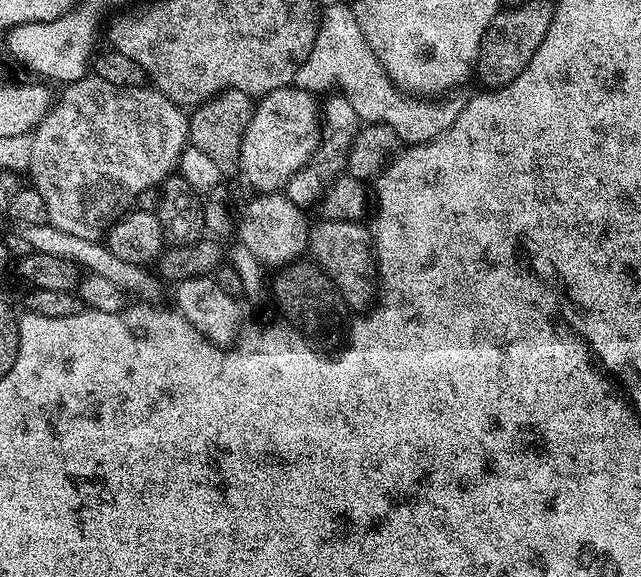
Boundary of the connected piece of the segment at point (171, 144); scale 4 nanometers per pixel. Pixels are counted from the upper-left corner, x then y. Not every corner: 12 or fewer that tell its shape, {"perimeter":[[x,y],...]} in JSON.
{"perimeter":[[91,74],[33,133],[50,224],[99,241],[177,169],[188,116]]}

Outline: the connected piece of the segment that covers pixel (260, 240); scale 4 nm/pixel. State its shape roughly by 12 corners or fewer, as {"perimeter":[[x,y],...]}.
{"perimeter":[[283,191],[262,192],[234,224],[264,266],[308,252],[310,220]]}

